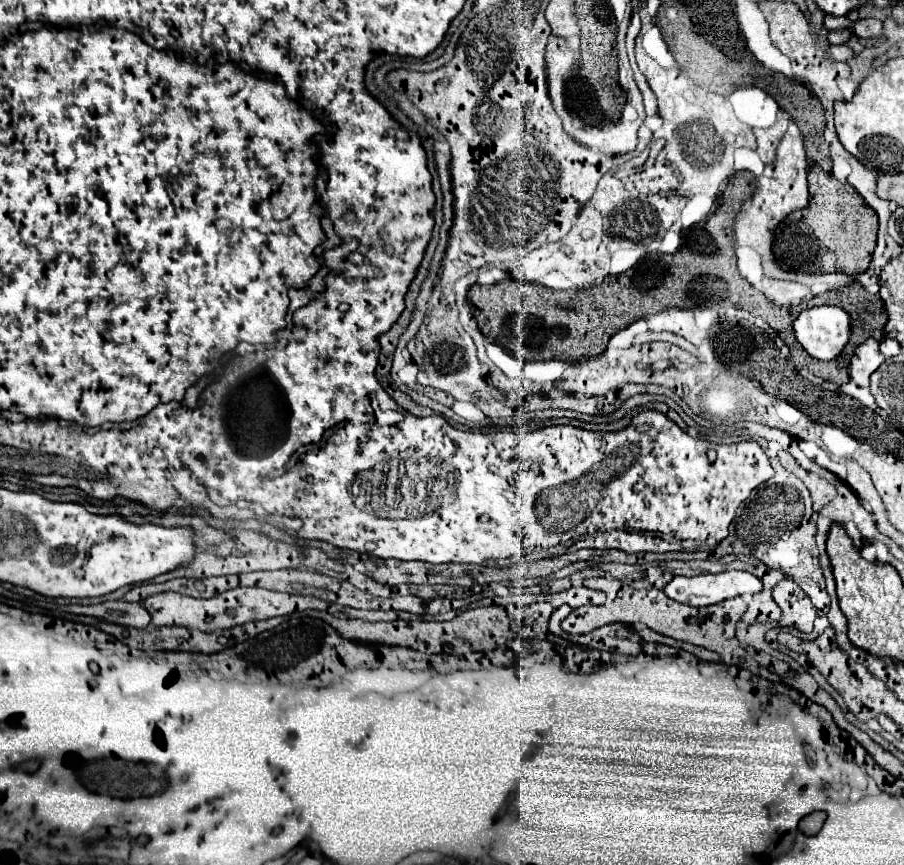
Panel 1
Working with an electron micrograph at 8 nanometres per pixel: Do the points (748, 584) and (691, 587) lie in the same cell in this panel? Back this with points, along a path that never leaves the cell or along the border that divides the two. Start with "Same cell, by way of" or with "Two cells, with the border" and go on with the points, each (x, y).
Same cell, by way of (719, 589)

